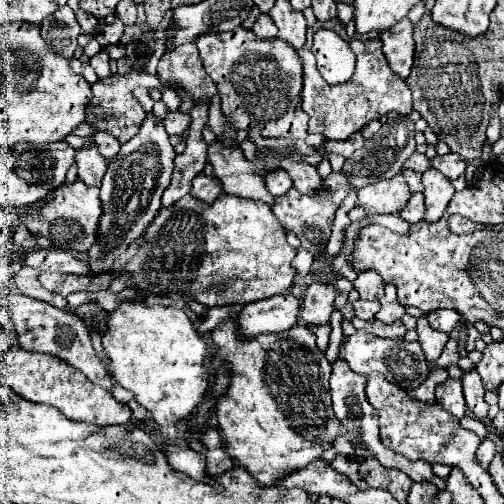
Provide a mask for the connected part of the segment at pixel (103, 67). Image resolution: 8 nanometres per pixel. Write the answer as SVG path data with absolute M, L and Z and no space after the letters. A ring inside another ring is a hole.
M102 47L100 53L96 53L96 55L90 59L90 65L94 67L94 71L98 73L100 79L110 75L110 67L108 67L108 63L110 63L110 57L108 57L108 49L106 49L106 47Z

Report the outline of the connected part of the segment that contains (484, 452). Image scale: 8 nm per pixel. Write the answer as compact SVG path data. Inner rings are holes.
M486 437L486 439L482 441L480 449L478 449L478 461L480 461L484 467L488 467L490 461L494 459L494 455L496 455L496 443L494 443L490 437Z

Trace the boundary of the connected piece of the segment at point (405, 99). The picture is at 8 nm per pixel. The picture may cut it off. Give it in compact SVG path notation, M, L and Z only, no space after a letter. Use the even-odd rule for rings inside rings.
M338 17L324 21L324 23L316 21L312 27L308 27L306 45L298 51L298 55L304 59L302 109L310 117L310 123L308 123L310 133L320 133L326 139L348 139L352 133L360 131L368 121L380 119L382 115L386 115L390 111L398 111L400 115L408 115L412 111L410 89L398 75L394 75L390 71L386 57L382 53L380 37L370 39L370 41L358 41L358 39L350 39L346 35L346 27L342 25L342 21ZM320 27L328 27L332 31L336 31L344 41L348 41L352 51L356 53L356 73L344 85L326 85L326 81L322 79L322 75L316 69L316 61L312 55L312 35Z

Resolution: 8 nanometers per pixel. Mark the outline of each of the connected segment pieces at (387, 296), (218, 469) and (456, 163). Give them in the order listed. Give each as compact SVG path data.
M386 285L384 297L380 299L380 305L382 305L382 309L376 313L376 319L382 321L382 323L394 323L394 321L398 321L406 313L404 305L398 303L394 285Z
M220 439L220 445L218 445L218 447L206 447L205 456L206 470L211 475L220 475L220 473L224 473L224 471L228 471L228 469L234 467L232 459L228 457L228 453L226 453L224 447L222 447L222 439Z
M446 153L442 157L434 157L432 159L432 167L438 169L440 173L444 173L448 179L458 179L460 175L464 175L464 169L466 169L466 163L462 159L458 159L458 155L454 153Z

